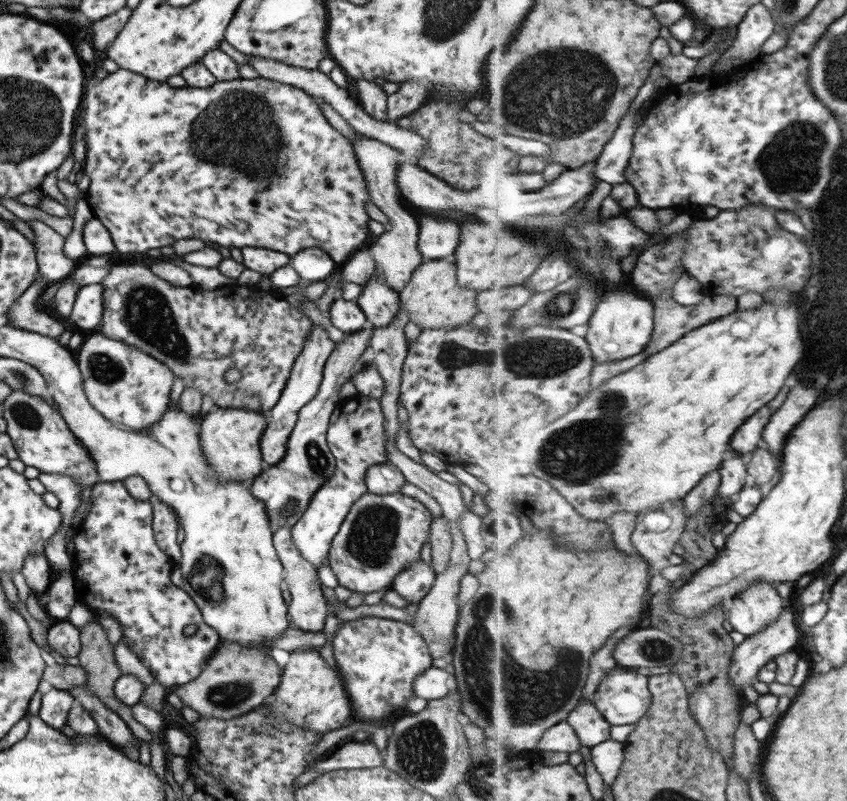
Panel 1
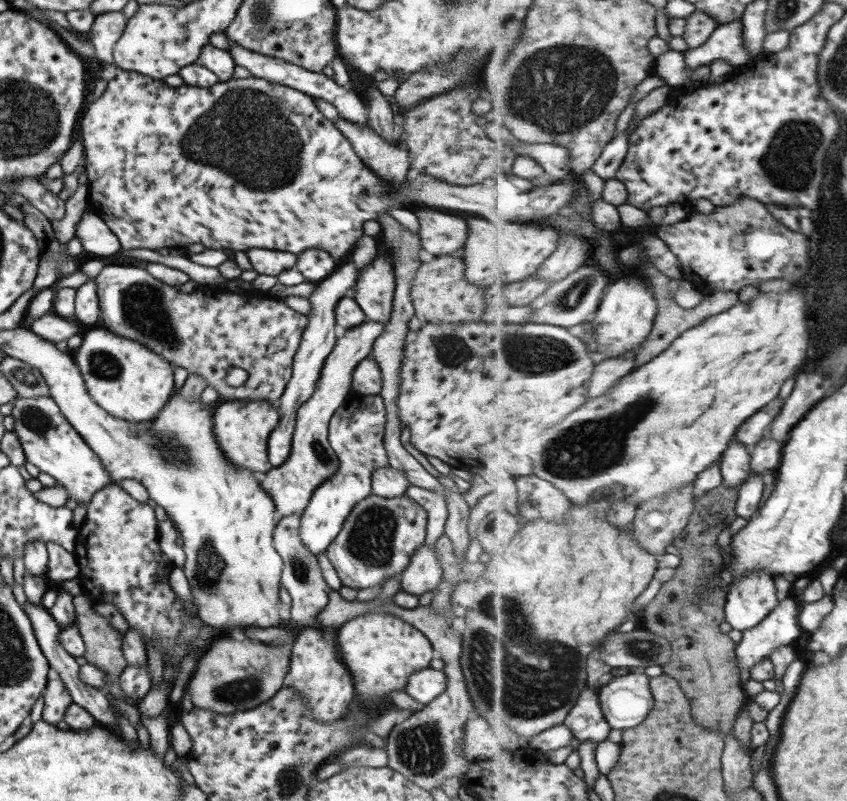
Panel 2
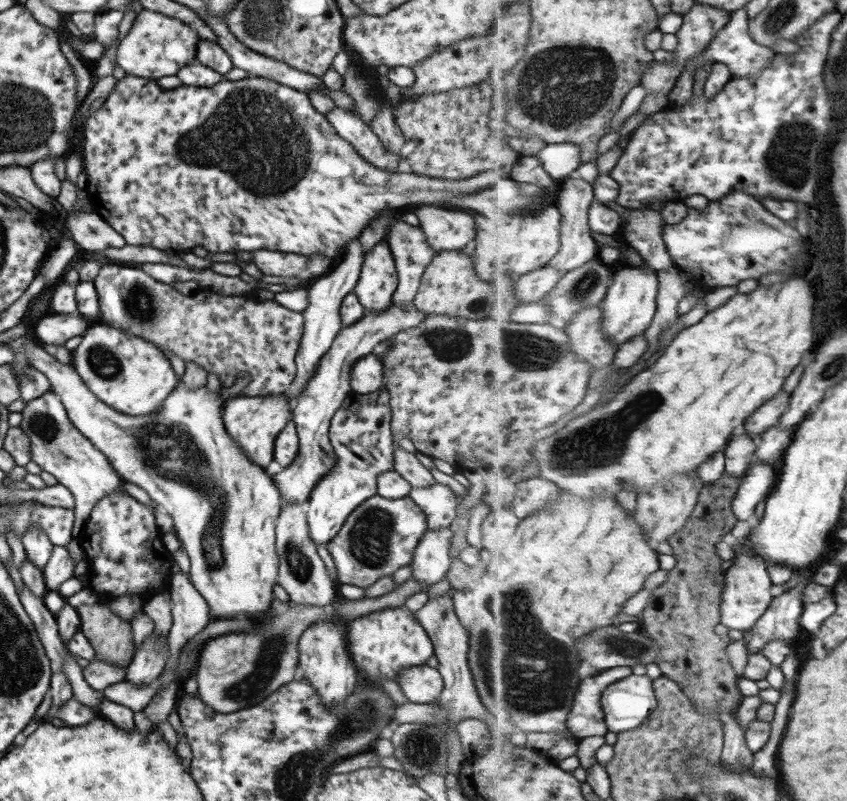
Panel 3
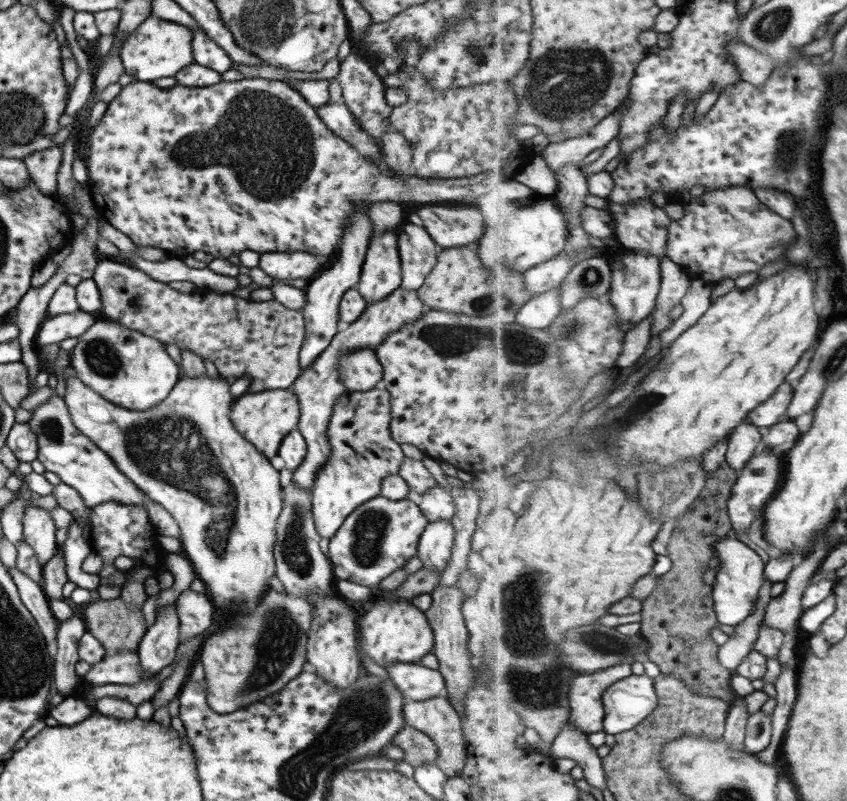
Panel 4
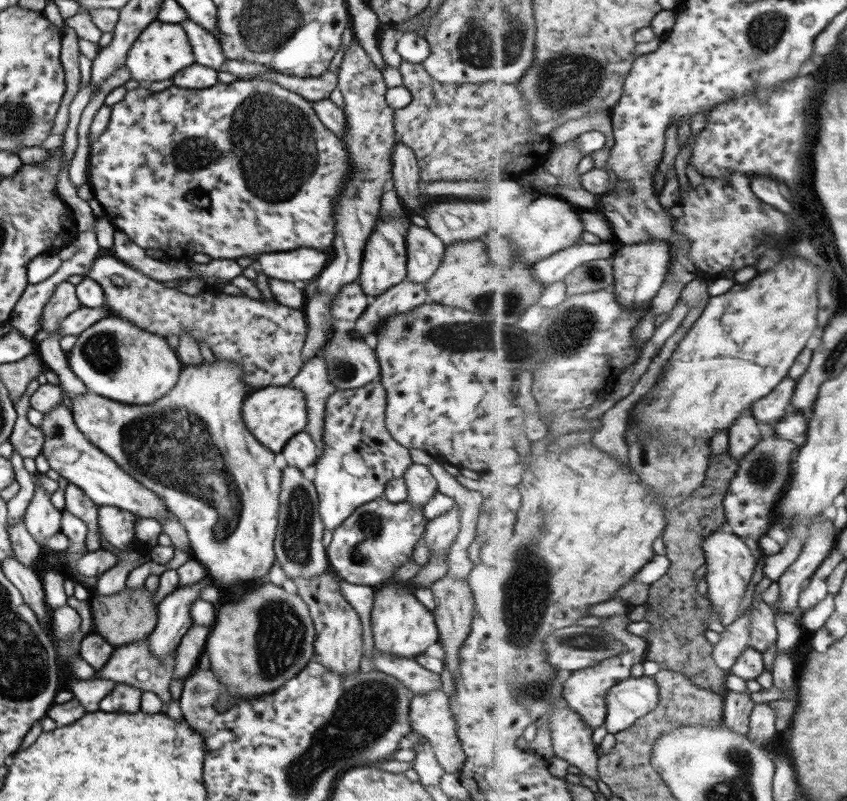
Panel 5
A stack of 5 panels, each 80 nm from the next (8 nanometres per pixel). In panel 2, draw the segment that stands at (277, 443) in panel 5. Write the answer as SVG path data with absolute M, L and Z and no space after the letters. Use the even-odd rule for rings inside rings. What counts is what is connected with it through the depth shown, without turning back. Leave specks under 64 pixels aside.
M231 401L221 403L214 410L212 431L218 449L237 470L249 470L258 475L269 471L267 437L279 422L278 407L279 404L269 401Z

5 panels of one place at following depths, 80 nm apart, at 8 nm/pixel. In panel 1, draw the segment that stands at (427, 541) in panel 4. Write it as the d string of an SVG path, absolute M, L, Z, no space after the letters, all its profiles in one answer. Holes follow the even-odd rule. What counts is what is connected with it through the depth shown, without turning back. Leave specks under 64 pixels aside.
M419 559L395 575L389 588L402 596L407 604L415 604L429 592L435 577L432 566Z

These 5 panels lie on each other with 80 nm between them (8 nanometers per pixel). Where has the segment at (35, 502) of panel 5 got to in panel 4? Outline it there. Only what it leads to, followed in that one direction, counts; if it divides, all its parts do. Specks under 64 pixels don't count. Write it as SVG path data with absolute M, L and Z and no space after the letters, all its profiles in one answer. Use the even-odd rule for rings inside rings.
M37 506L24 509L22 517L22 539L35 552L42 566L55 554L55 525L49 512Z

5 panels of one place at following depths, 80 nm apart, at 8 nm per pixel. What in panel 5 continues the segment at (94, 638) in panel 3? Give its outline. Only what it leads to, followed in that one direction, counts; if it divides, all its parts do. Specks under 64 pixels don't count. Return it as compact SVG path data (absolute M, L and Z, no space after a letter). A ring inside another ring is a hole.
M144 585L138 588L124 587L118 593L109 596L92 596L88 601L93 632L105 639L113 648L135 642L146 637L155 628L157 621L156 604L153 604L154 592L147 591Z

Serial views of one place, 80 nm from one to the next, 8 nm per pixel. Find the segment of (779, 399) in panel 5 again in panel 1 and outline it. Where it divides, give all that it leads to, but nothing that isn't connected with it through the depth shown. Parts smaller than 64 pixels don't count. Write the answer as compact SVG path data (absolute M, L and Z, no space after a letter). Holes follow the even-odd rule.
M765 406L765 410L759 410L753 418L749 418L749 422L745 422L741 430L737 430L737 438L733 438L733 451L748 458L754 450L763 445L763 433L774 413L771 406Z

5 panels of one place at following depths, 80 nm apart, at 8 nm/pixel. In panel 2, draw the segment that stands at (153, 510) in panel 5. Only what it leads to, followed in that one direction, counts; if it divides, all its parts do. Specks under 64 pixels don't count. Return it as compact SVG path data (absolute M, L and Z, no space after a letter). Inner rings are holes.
M46 395L40 397L19 397L12 399L13 409L10 415L14 418L13 428L19 439L25 460L35 465L40 473L52 476L57 483L67 491L69 497L76 505L86 504L91 501L93 494L105 485L111 483L109 474L103 470L99 457L85 444L85 441L77 434L77 431L65 420L55 401Z

